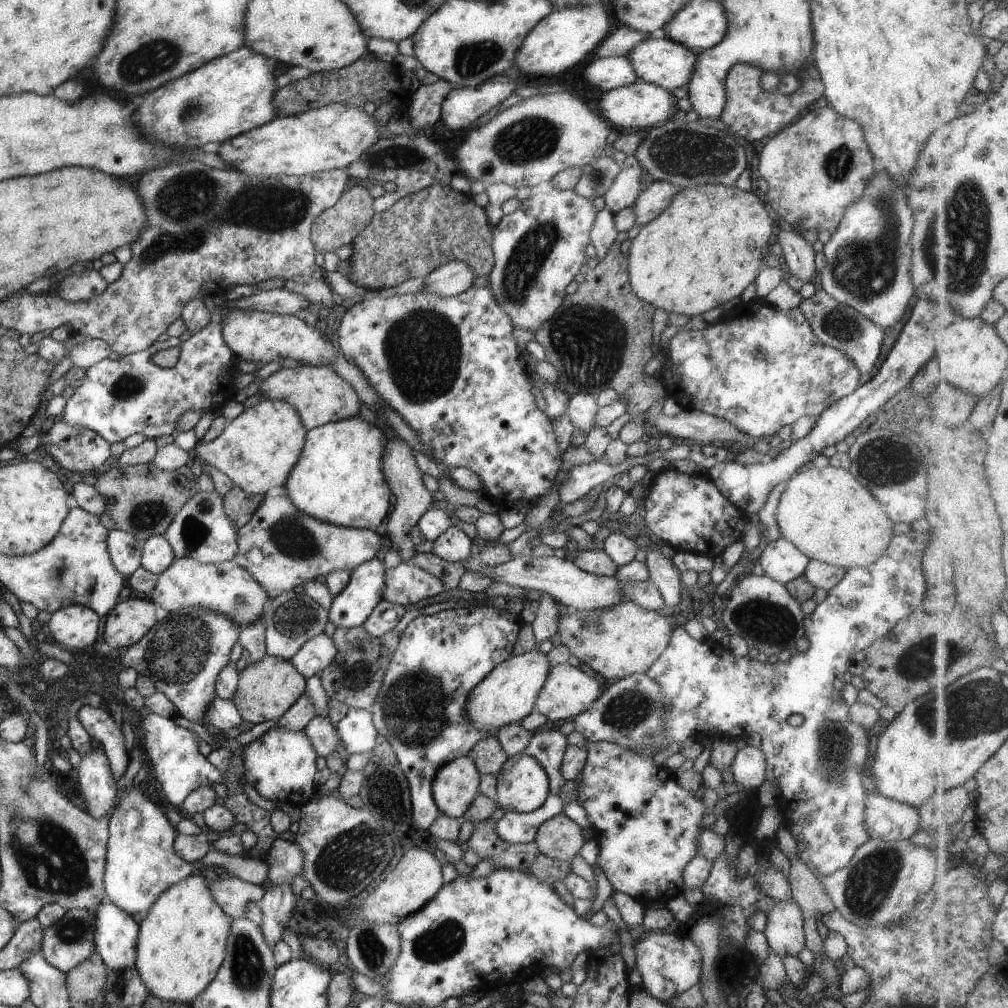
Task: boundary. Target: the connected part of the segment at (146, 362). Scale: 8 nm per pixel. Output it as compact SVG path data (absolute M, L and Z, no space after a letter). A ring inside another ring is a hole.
M212 320L203 329L193 334L186 342L170 337L166 341L156 341L146 350L124 355L120 360L109 357L91 366L82 378L82 385L65 404L62 418L72 426L83 426L95 430L110 444L127 439L133 434L142 433L147 439L155 439L164 434L171 434L176 426L176 419L186 411L198 411L202 414L221 408L236 394L234 385L236 359L234 352L227 346L222 334L223 326L219 320ZM180 346L180 356L173 368L163 368L152 362L152 356L159 350Z

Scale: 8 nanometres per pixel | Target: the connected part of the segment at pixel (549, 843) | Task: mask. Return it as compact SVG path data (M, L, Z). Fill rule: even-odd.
M564 812L543 822L538 827L535 841L542 854L569 862L585 844L582 828Z

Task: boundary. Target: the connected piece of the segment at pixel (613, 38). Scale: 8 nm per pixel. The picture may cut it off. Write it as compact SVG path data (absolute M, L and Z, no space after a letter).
M620 26L614 32L609 32L592 54L595 57L627 56L629 50L646 37L648 37L647 34L632 30L629 26Z

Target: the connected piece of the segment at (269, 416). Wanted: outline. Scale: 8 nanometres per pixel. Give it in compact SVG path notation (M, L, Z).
M262 399L259 404L245 408L243 412L228 423L224 432L214 440L204 443L200 441L194 448L192 454L202 462L217 468L229 476L234 484L240 486L245 493L251 495L265 495L270 488L284 486L289 474L300 458L300 453L305 445L305 434L308 429L303 425L301 416L288 401Z

